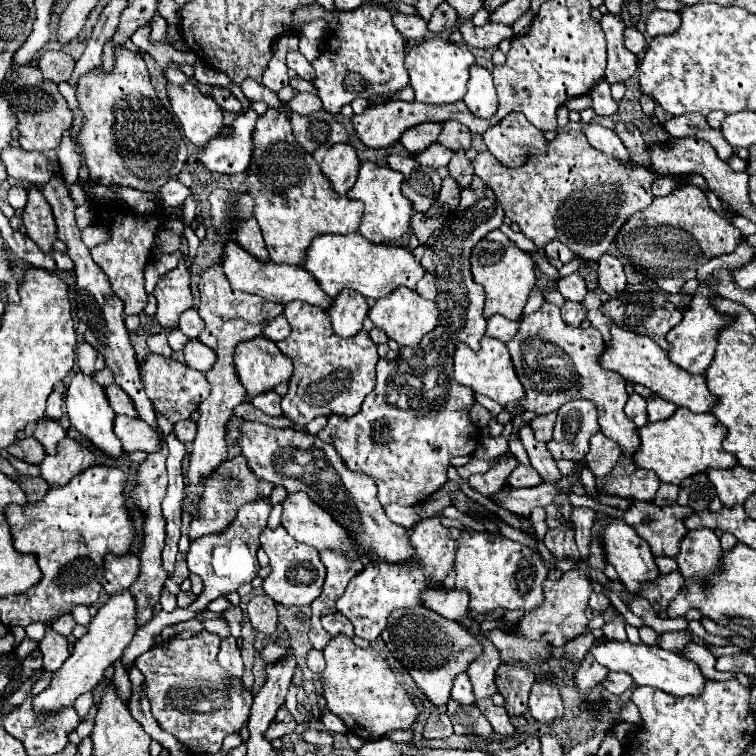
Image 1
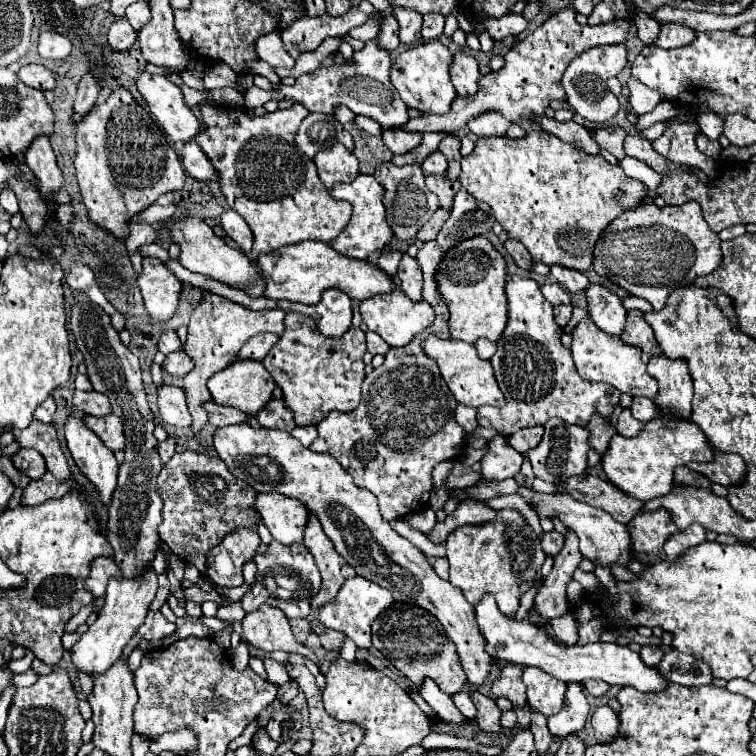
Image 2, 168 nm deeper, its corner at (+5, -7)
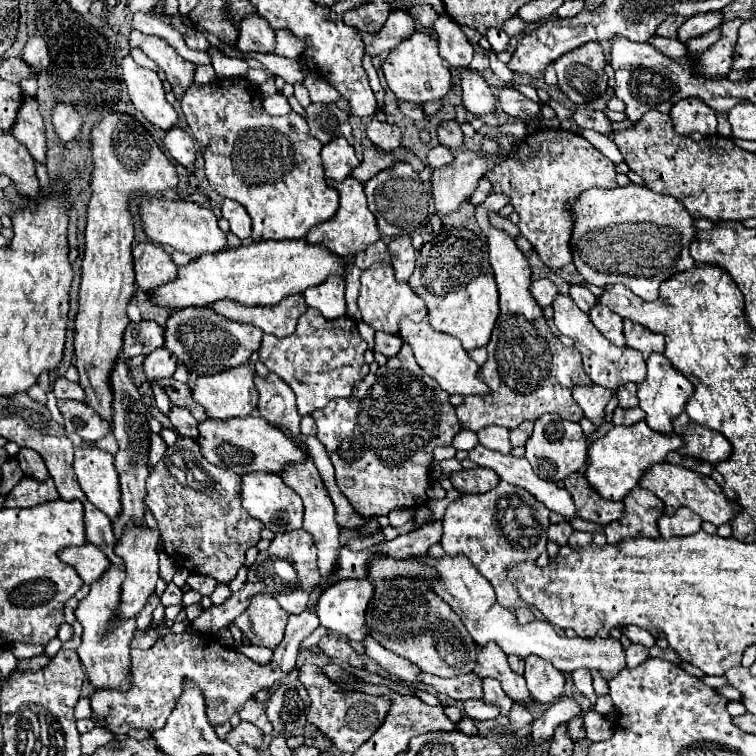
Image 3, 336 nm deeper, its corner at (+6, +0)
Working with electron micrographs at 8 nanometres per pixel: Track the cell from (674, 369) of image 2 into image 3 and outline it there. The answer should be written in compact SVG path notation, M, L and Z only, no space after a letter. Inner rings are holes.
M651 354L647 358L647 378L645 382L639 384L637 398L639 398L639 408L647 414L645 420L649 428L657 432L673 432L673 420L685 412L685 404L693 396L693 384L677 370L673 364L663 356L663 354Z

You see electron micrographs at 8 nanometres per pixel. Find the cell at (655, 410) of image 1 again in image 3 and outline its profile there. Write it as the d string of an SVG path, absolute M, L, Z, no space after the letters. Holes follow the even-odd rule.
M623 384L617 390L617 396L619 396L619 406L621 408L633 408L633 406L639 404L639 400L637 400L637 384Z

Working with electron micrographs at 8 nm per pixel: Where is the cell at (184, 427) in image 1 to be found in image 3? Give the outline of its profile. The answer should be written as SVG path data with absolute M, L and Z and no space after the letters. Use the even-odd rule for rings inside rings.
M153 434L153 438L151 438L151 452L149 452L149 462L151 462L151 466L155 466L155 464L163 458L165 450L167 450L167 444L165 444L165 440L161 438L161 434Z

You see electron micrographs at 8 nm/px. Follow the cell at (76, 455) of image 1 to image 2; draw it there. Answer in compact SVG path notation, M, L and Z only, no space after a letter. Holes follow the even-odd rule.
M46 473L42 479L28 483L28 487L22 493L22 503L20 505L36 507L36 505L42 505L48 499L64 497L70 489L72 489L72 483L60 483L58 479L54 479L54 475Z

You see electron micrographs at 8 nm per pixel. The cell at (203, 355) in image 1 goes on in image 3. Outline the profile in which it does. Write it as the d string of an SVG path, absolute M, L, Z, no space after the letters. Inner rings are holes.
M165 346L153 350L143 362L143 370L149 380L169 378L173 376L175 368L177 368L177 356L173 356Z

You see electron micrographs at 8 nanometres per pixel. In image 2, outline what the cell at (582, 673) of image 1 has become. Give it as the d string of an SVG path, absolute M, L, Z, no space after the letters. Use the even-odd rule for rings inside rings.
M570 683L564 699L564 707L558 715L548 717L548 731L554 737L566 737L570 733L582 731L588 717L588 701L582 683Z

